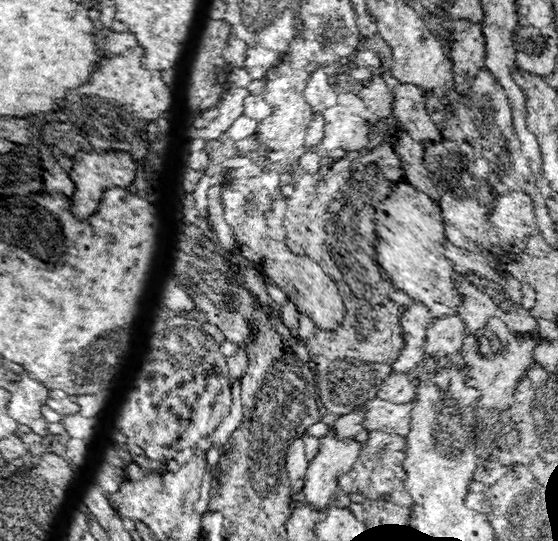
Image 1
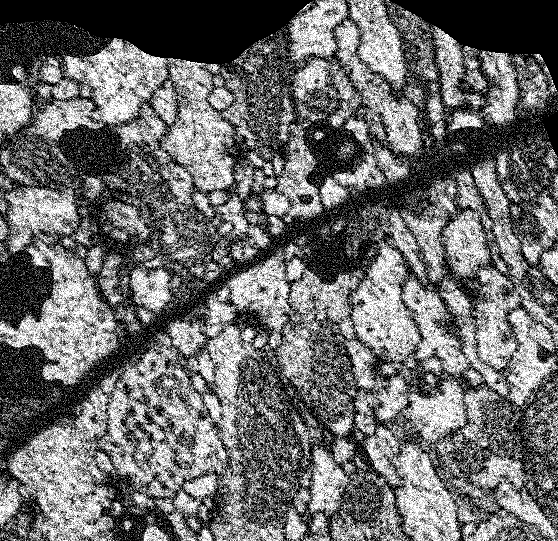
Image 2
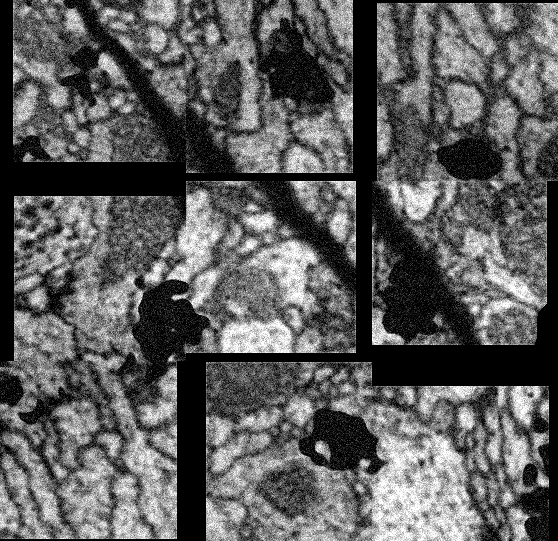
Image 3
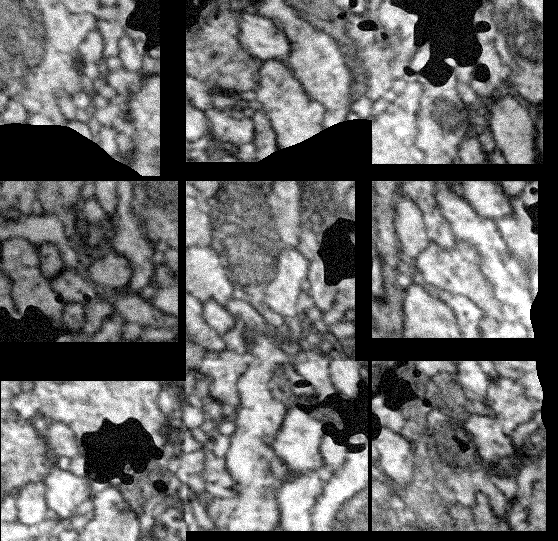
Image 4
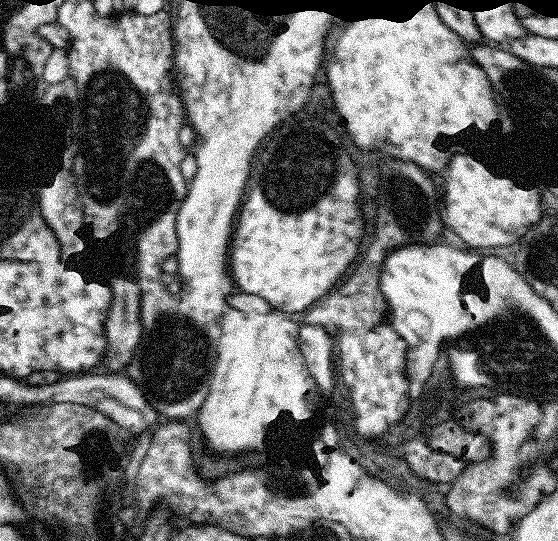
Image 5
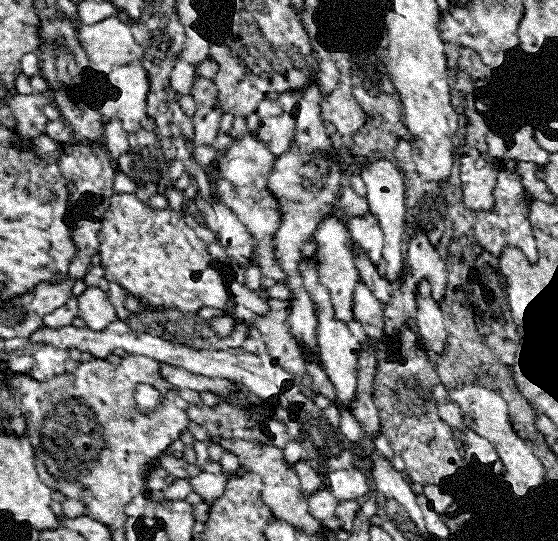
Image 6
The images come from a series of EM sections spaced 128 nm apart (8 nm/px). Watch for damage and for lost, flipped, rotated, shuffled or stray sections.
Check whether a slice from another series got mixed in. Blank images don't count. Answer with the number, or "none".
5

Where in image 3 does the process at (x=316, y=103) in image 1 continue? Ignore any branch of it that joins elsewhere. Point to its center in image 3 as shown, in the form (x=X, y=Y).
(x=160, y=6)

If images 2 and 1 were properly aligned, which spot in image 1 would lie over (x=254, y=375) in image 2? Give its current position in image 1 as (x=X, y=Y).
(x=288, y=346)

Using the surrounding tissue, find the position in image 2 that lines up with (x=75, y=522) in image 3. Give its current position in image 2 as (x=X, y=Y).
(x=476, y=347)

